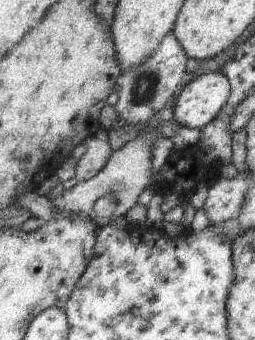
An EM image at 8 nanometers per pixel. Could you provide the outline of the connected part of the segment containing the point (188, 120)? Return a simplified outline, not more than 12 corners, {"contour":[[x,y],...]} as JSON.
{"contour":[[223,72],[201,74],[179,92],[174,120],[203,129],[229,100]]}

